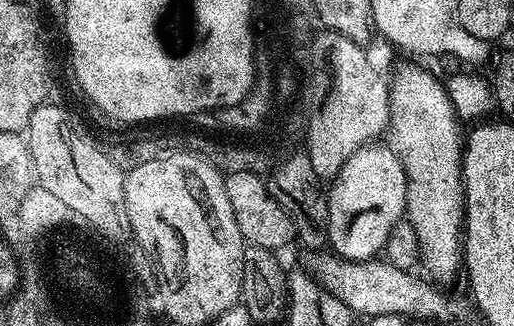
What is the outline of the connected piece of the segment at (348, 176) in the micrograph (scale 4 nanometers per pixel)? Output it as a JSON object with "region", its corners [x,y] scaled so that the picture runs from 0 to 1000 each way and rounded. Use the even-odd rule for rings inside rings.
{"region":[[[726,436],[685,472],[634,589],[644,770],[667,798],[733,794],[749,770],[770,687],[788,672],[792,564],[784,500],[753,439]]]}

